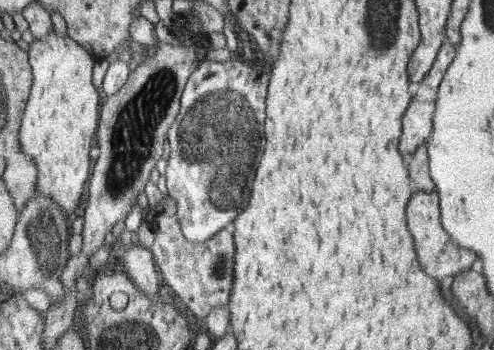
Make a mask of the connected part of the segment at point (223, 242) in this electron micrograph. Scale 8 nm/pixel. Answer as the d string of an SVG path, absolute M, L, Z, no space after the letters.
M176 214L172 217L157 217L152 225L156 233L155 243L150 247L154 260L167 285L186 307L198 319L205 320L213 309L227 306L233 289L233 272L238 253L234 223L205 243L191 242L187 239Z

